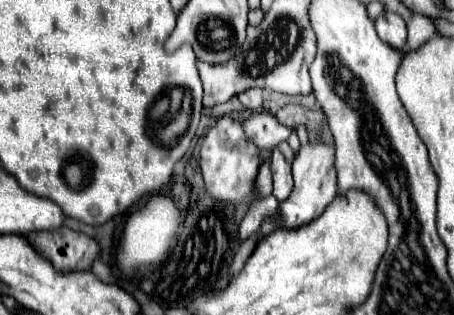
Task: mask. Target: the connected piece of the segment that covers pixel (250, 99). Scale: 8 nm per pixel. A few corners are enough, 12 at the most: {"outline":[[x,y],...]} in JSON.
{"outline":[[262,89],[238,95],[244,107],[256,111],[262,105]]}

